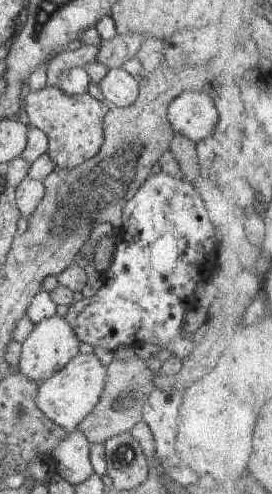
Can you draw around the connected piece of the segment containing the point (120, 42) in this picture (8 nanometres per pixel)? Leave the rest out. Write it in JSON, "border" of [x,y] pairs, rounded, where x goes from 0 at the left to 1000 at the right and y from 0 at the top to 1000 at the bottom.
{"border":[[[434,69],[423,77],[375,83],[349,117],[393,142],[438,138],[452,126],[493,117],[526,89],[518,69]]]}

